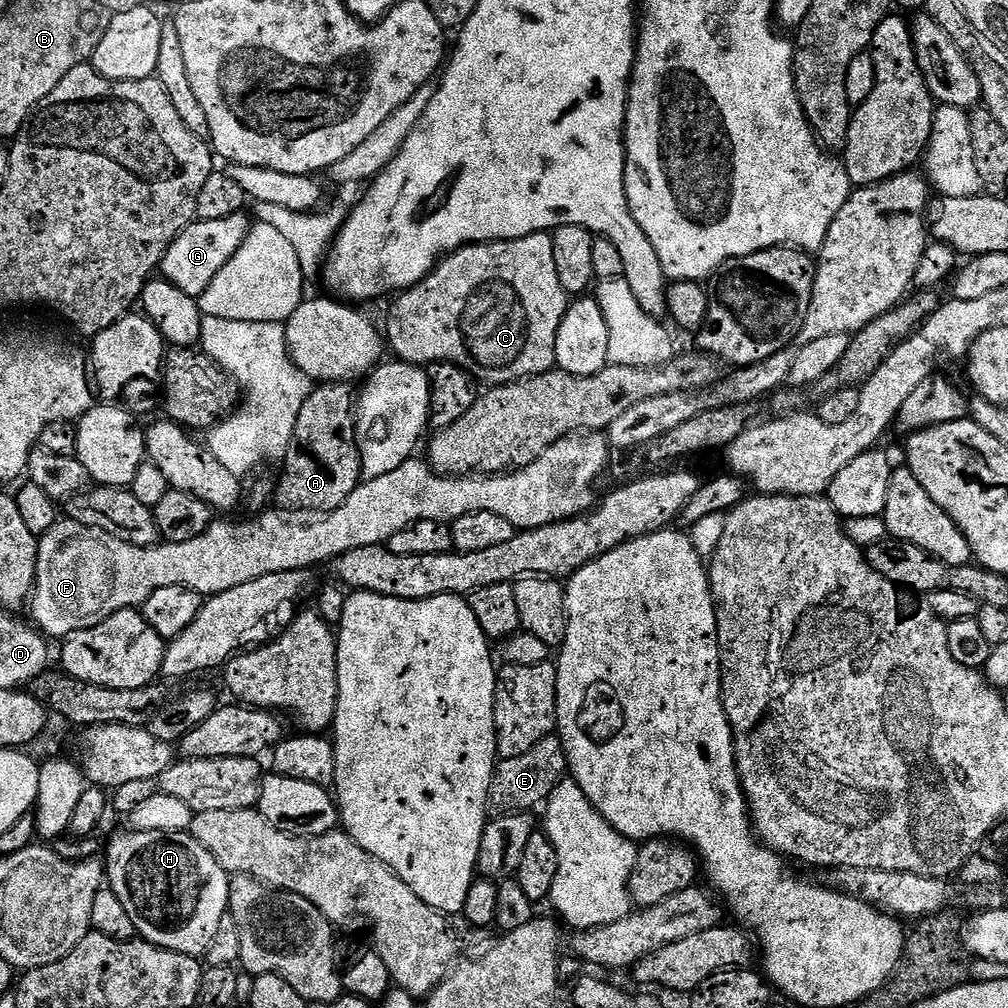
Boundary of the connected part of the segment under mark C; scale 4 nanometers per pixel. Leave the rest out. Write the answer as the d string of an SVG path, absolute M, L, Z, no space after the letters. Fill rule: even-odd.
M535 232L517 240L466 244L456 252L449 252L425 280L399 293L395 300L396 305L388 316L386 340L403 363L467 366L488 386L512 384L557 367L556 339L562 318L568 312L570 293L562 286L555 246L549 233Z

